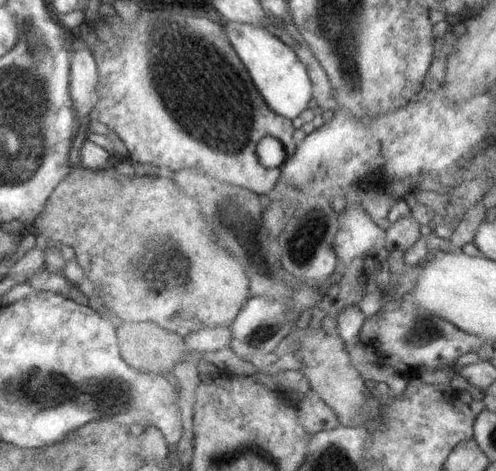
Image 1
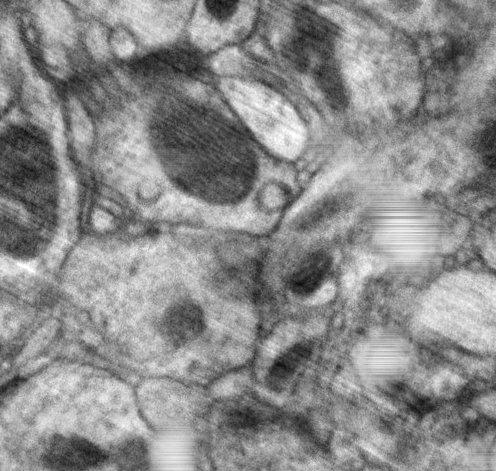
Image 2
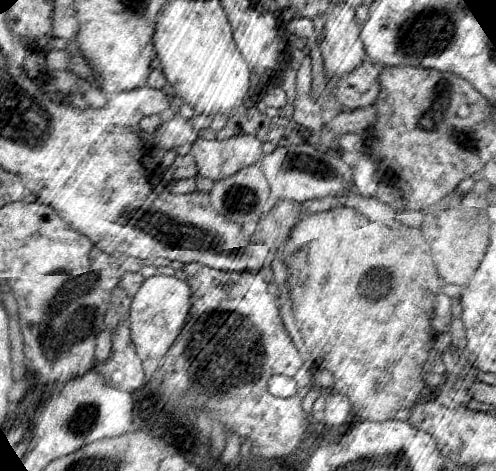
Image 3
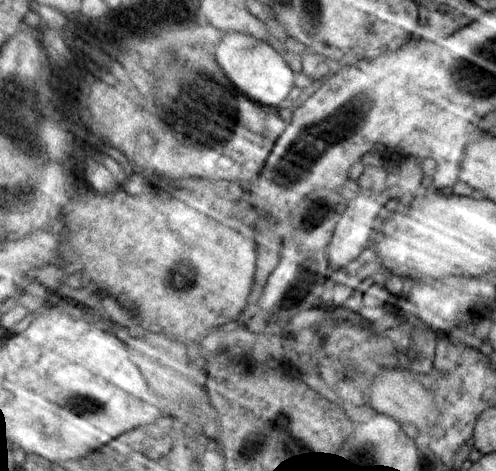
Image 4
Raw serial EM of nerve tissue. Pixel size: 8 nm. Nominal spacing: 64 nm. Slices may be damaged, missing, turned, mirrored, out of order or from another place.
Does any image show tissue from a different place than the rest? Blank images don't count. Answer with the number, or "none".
none

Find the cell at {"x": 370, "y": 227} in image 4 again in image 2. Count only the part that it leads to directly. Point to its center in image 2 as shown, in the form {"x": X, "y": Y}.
{"x": 366, "y": 264}

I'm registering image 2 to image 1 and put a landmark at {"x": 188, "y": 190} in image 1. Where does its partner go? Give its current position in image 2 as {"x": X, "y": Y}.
{"x": 186, "y": 241}

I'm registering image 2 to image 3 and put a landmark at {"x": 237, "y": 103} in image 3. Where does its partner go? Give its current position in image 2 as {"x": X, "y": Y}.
{"x": 398, "y": 317}

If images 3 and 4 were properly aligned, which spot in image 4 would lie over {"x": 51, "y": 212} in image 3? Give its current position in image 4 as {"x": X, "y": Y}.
{"x": 387, "y": 54}

